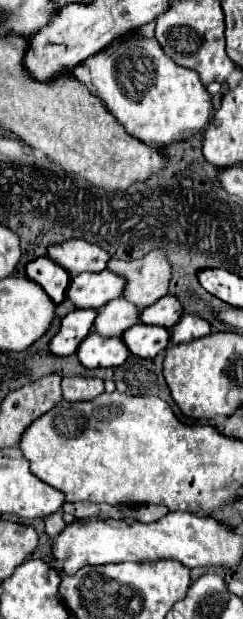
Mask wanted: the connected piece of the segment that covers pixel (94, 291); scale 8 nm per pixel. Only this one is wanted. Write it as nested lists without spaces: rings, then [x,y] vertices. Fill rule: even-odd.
[[[102,270],[96,274],[78,274],[70,278],[70,284],[66,288],[66,300],[70,300],[76,308],[100,308],[112,298],[118,298],[124,290],[124,278]]]

